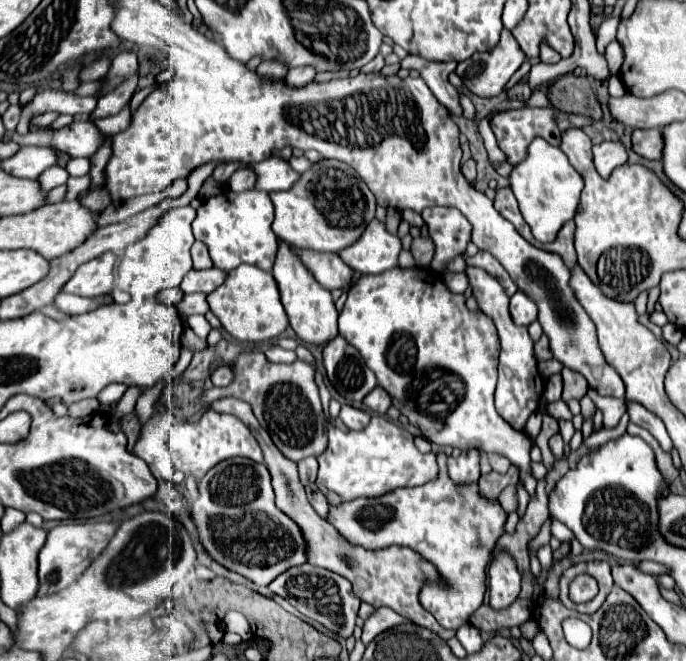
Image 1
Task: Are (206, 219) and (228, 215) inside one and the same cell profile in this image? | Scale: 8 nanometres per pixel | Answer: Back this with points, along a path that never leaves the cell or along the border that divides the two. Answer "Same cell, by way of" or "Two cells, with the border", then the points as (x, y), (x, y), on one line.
Same cell, by way of (217, 217)

